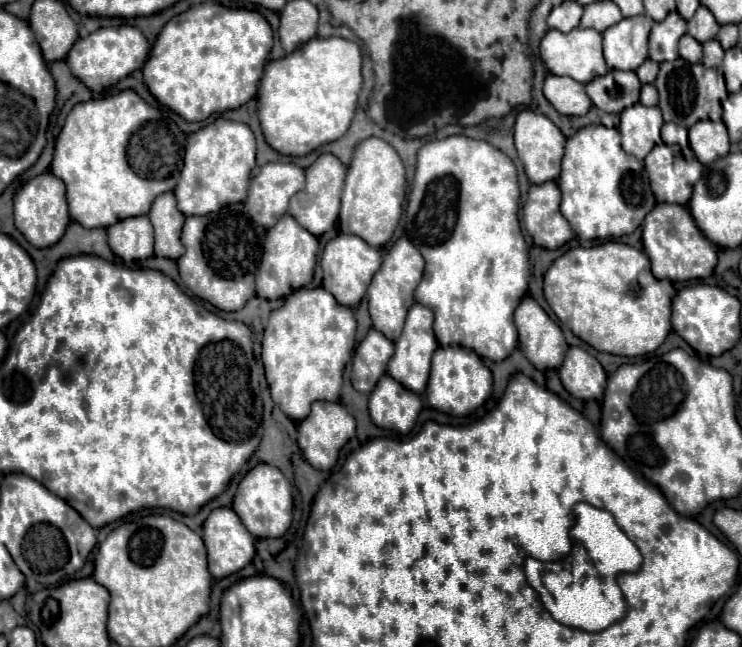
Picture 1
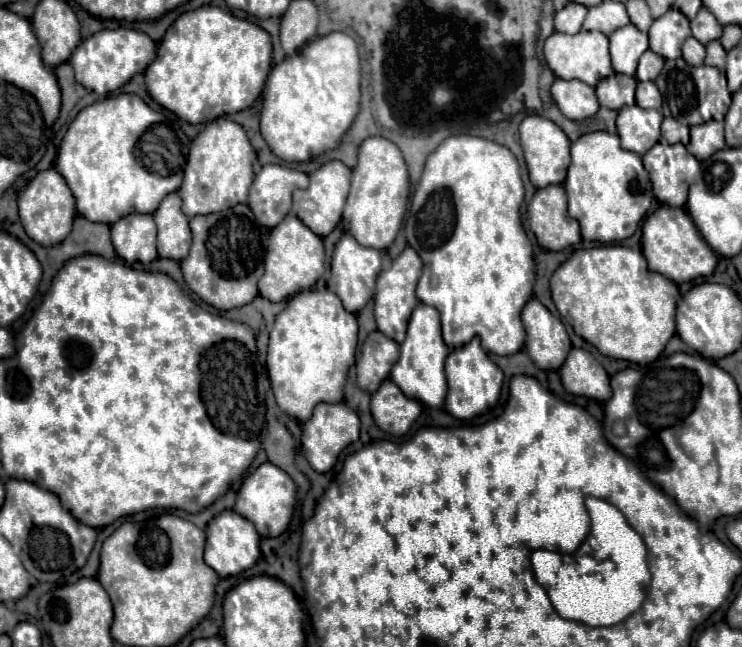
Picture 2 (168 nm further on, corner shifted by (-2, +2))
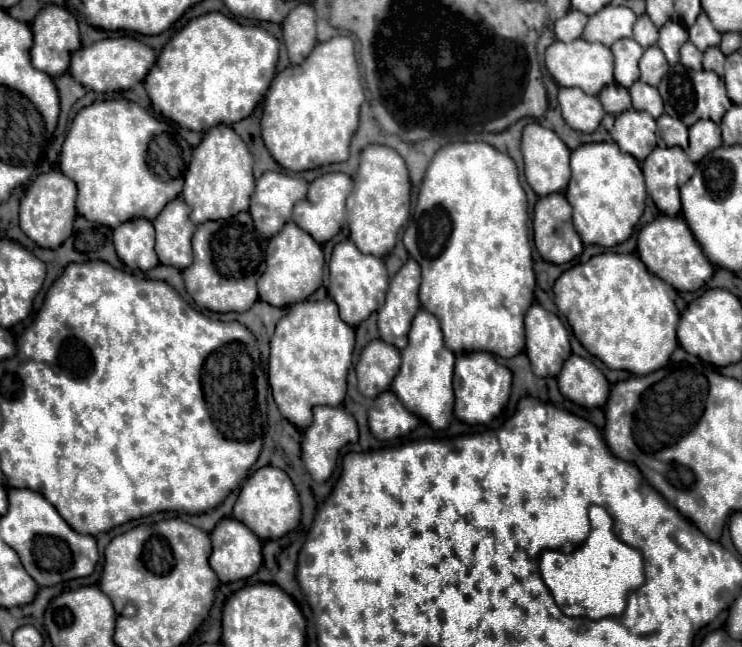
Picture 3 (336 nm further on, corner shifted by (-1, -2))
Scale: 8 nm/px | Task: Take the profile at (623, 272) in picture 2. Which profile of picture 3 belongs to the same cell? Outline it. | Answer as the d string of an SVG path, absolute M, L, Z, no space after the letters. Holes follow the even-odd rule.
M605 252L593 256L585 264L575 264L569 270L565 270L553 284L559 314L567 318L577 340L607 368L627 370L637 376L663 368L673 350L677 348L675 330L679 322L679 312L667 288L669 286L663 280L647 272L645 264L639 260L637 254L617 254L617 252Z

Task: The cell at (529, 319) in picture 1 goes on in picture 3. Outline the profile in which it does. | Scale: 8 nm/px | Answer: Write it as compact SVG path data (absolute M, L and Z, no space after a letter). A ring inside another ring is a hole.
M537 302L527 310L525 314L525 334L527 334L527 356L531 360L531 370L537 376L557 376L559 370L563 368L563 362L567 356L571 356L571 346L569 346L569 334L563 322L557 318L557 314L547 312L543 306Z

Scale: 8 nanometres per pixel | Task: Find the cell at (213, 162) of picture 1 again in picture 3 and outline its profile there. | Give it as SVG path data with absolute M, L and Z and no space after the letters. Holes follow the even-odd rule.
M217 124L207 130L199 146L193 150L185 186L181 192L181 198L191 208L191 222L201 224L207 220L225 220L247 210L253 188L253 156L249 154L239 134L227 124Z

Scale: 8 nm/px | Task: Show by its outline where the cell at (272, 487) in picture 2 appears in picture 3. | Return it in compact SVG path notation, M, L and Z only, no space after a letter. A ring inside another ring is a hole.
M263 466L255 474L251 474L243 484L233 508L233 516L243 524L247 524L261 540L277 540L297 526L301 516L299 496L293 488L293 482L283 470L273 466Z

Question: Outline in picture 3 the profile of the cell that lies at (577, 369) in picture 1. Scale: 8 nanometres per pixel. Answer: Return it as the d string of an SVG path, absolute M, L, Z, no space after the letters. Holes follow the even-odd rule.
M571 354L557 376L559 390L571 402L585 408L601 408L607 402L609 382L593 362Z

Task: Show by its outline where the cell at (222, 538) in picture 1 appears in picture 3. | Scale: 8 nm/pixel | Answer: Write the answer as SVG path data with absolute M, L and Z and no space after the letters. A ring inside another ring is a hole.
M233 516L223 518L211 532L211 556L209 556L209 564L215 570L217 578L221 582L235 582L235 580L243 580L253 576L259 566L263 564L263 556L261 556L261 540L239 520L235 520Z

